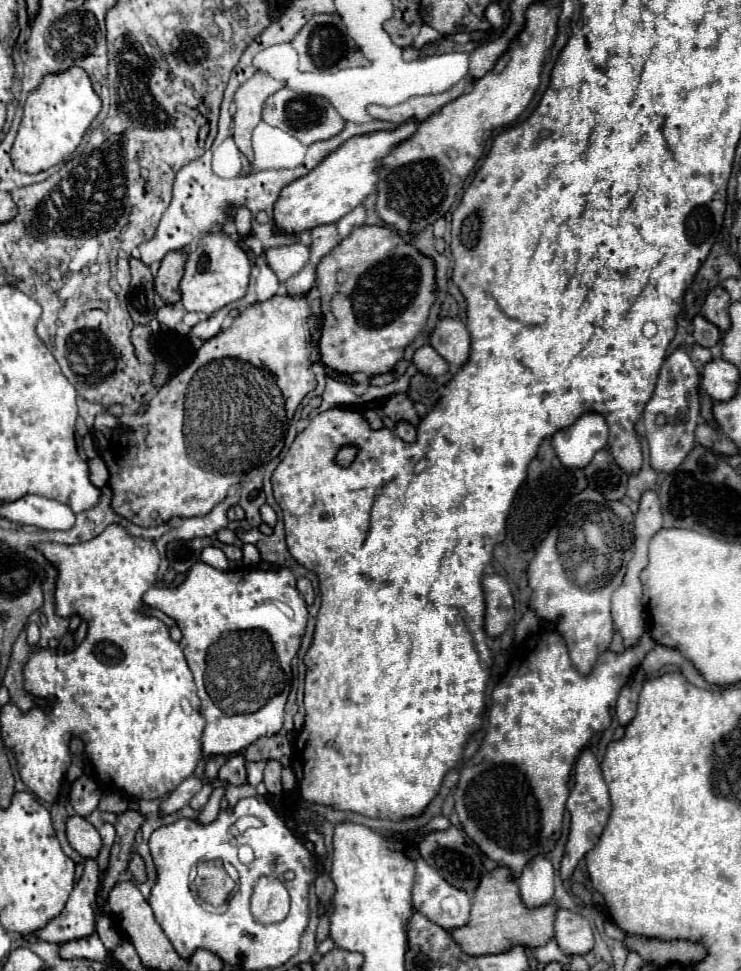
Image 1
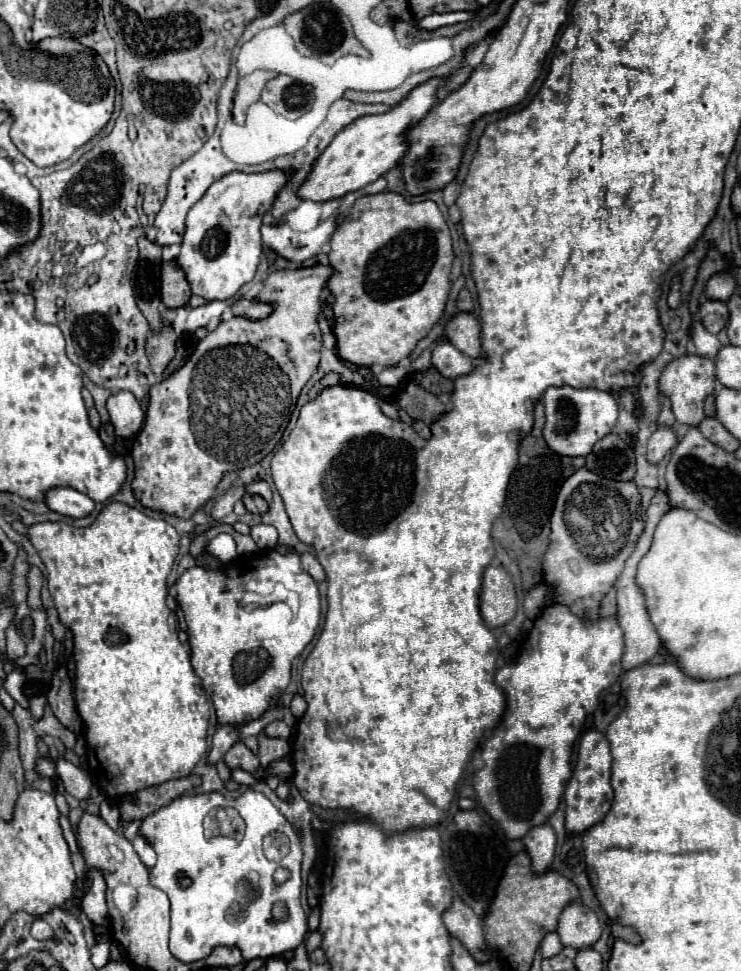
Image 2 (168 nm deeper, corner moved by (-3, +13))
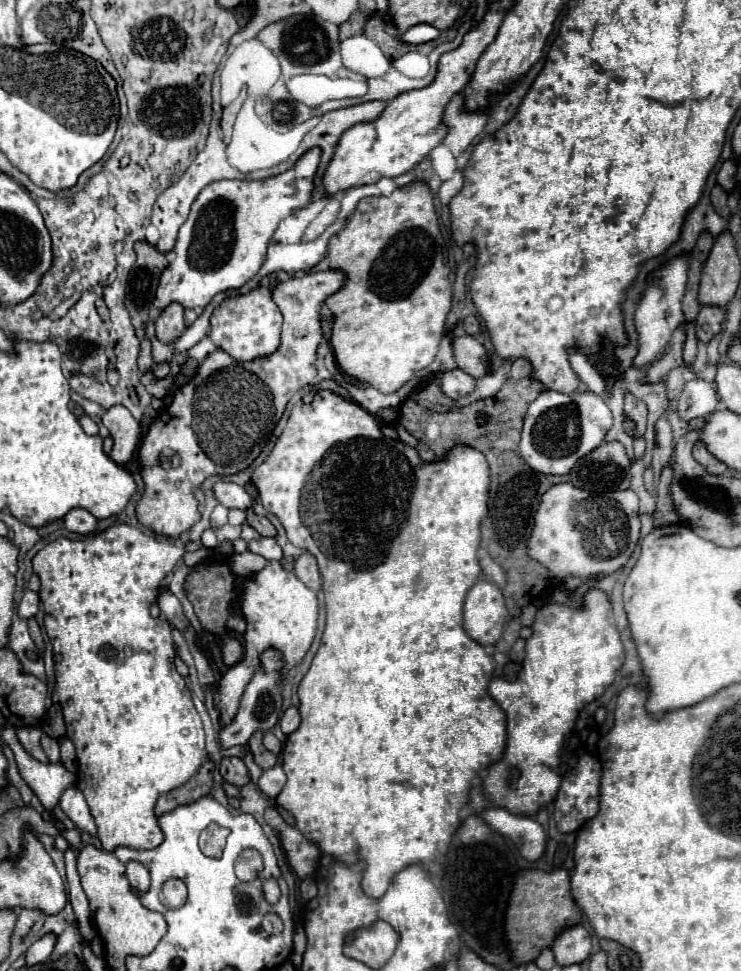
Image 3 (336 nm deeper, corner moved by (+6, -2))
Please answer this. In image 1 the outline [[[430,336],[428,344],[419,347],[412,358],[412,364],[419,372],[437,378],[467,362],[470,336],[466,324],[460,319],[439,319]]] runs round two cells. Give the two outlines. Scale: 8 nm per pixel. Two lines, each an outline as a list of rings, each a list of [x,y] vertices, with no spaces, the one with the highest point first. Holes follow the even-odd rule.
[[[458,318],[439,319],[430,334],[431,345],[453,369],[467,362],[470,353],[470,336],[466,324]]]
[[[428,344],[415,351],[412,364],[417,367],[419,372],[424,373],[425,376],[430,376],[430,378],[446,375],[452,369],[450,364],[447,364],[447,361]]]

